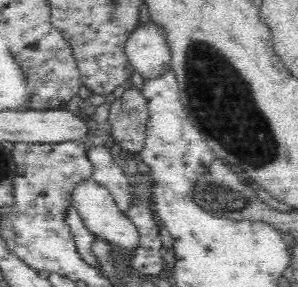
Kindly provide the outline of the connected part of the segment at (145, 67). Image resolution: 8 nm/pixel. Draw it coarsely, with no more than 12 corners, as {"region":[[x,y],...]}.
{"region":[[158,24],[130,32],[125,54],[143,79],[164,74],[171,52]]}

